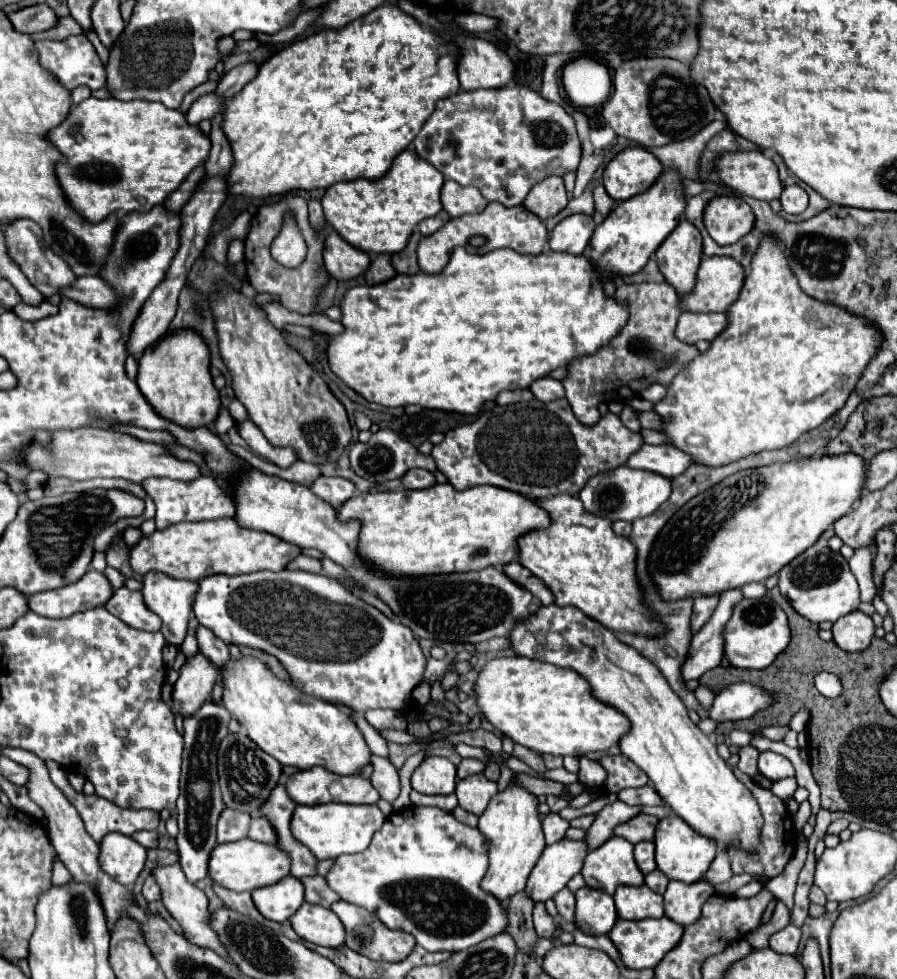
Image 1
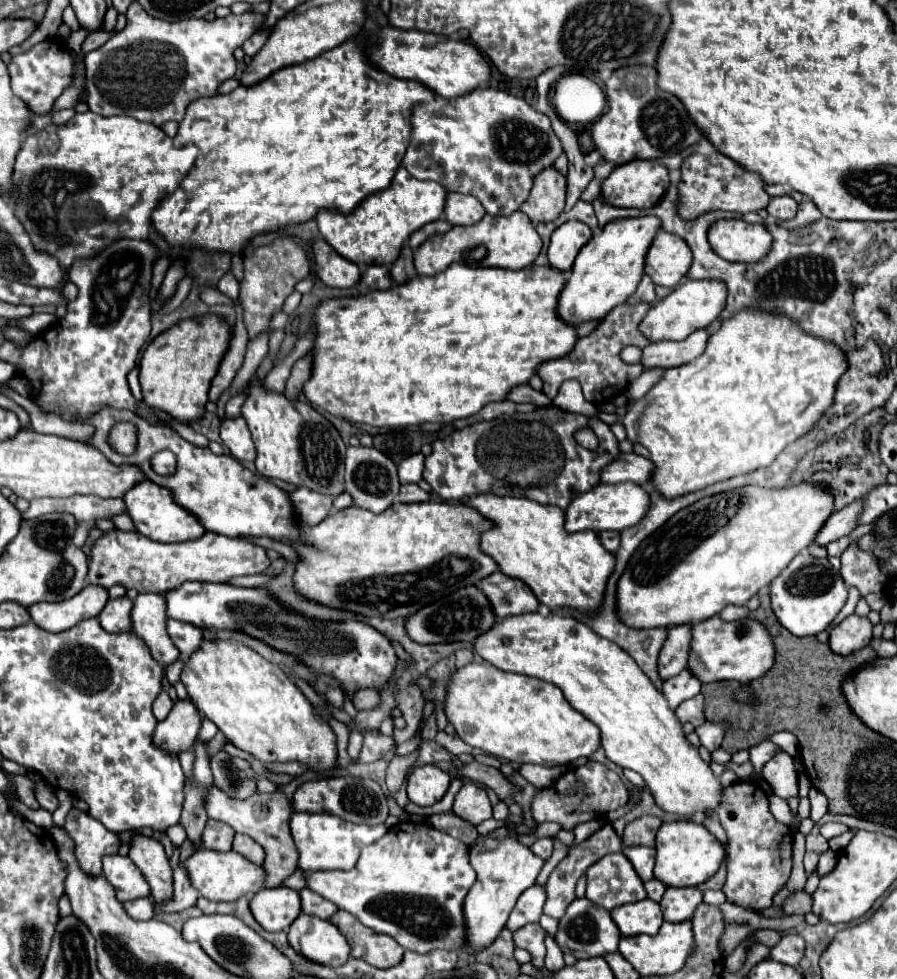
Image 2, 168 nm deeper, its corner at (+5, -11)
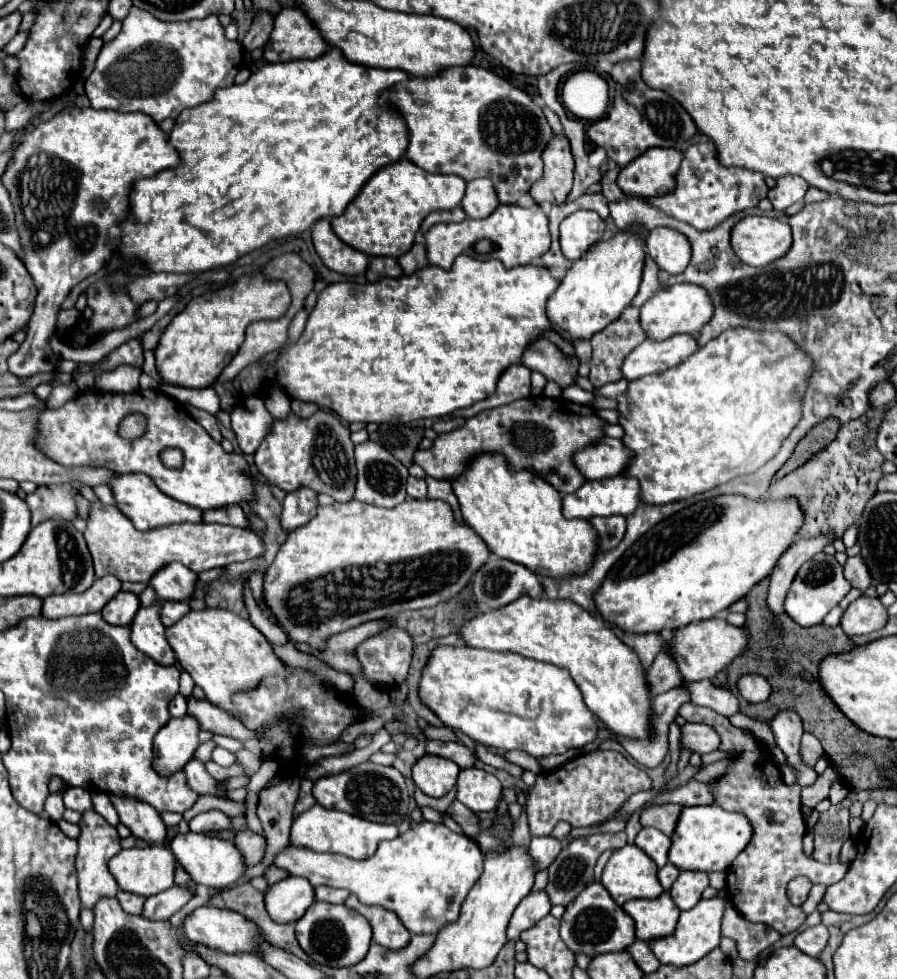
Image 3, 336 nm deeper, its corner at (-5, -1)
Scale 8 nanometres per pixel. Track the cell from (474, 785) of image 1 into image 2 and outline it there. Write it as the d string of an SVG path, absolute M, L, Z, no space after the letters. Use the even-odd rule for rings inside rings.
M465 781L465 785L459 789L455 797L453 813L473 825L479 825L481 821L489 819L491 803L485 789L481 785L475 785L473 781Z

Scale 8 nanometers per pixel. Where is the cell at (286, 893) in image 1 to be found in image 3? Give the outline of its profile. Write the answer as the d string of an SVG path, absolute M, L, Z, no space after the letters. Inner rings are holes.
M287 877L265 893L267 913L277 923L295 923L315 901L315 891L305 877Z

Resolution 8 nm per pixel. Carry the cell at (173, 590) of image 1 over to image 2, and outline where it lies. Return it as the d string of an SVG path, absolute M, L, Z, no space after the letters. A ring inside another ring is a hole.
M139 593L131 611L133 633L139 635L151 649L151 655L167 667L179 659L179 649L167 633L165 599L159 593Z

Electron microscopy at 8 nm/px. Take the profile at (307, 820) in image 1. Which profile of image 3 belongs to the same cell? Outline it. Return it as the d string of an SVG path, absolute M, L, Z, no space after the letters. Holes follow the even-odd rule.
M319 803L301 813L293 825L291 825L291 843L299 847L309 847L319 853L341 853L351 859L369 859L375 851L379 841L395 839L397 827L393 825L379 825L369 823L365 819L359 819L355 815L337 811L337 809L325 809Z

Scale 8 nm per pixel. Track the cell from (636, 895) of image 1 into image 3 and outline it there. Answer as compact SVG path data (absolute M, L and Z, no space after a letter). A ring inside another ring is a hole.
M669 893L657 899L633 899L623 905L623 909L633 917L637 939L651 943L661 937L673 935L681 909L673 903Z

